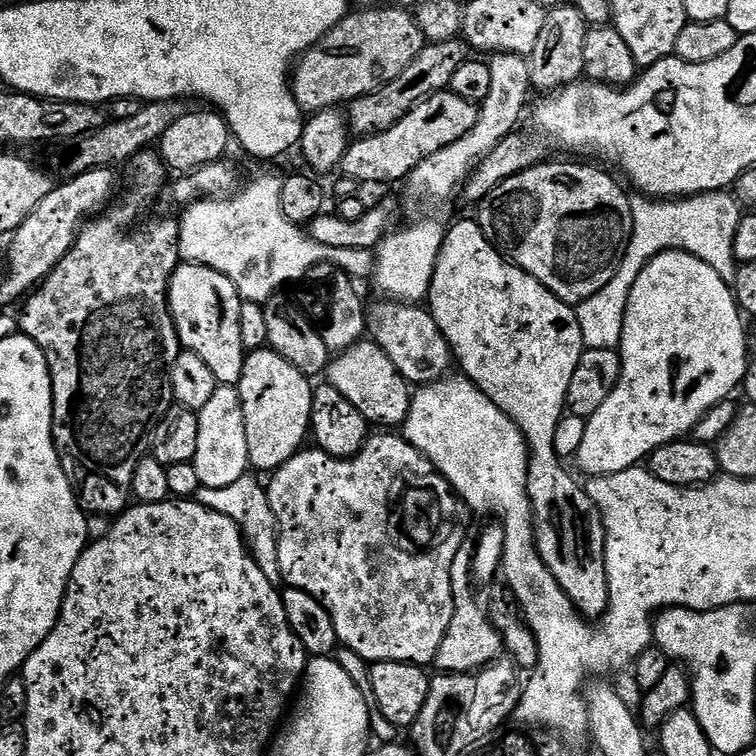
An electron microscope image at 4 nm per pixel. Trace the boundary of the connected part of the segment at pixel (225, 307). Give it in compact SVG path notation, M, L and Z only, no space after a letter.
M181 263L168 287L168 309L172 312L181 349L198 354L198 358L210 366L220 386L239 385L242 378L246 351L242 342L242 326L239 325L241 303L230 278L201 264Z

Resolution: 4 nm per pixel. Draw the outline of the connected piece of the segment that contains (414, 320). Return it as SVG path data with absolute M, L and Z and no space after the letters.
M404 302L383 303L376 304L373 308L371 305L367 309L367 331L370 333L371 339L375 340L379 348L388 355L390 362L394 362L394 366L398 366L398 374L402 374L402 378L412 386L423 386L432 384L435 380L445 379L449 375L448 367L453 367L454 357L442 330L438 330L438 322L434 322L431 311L427 307L409 306Z

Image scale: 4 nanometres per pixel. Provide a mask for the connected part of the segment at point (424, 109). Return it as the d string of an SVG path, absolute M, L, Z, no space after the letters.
M451 90L436 92L411 108L397 124L390 126L390 130L353 139L344 155L343 175L359 180L364 186L392 184L395 180L407 181L408 175L422 162L426 162L426 158L470 134L479 117L479 107L466 102L466 98L458 98L458 94Z

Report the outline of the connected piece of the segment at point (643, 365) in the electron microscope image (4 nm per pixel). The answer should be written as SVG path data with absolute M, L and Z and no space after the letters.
M663 252L655 256L644 267L642 274L638 274L638 282L634 282L634 286L630 290L626 314L622 317L622 327L618 341L618 351L620 353L620 377L618 382L614 386L614 390L610 390L610 398L606 398L606 402L602 402L602 406L598 406L598 410L594 410L594 414L587 417L582 444L578 447L574 457L574 463L585 472L585 477L613 476L627 468L637 467L641 462L647 461L648 457L652 455L652 452L658 446L666 446L670 442L687 437L692 429L696 427L696 423L713 406L718 402L729 399L733 395L732 391L735 388L737 391L743 385L744 375L750 363L750 357L748 357L748 336L744 333L743 319L745 320L745 317L742 315L740 305L736 303L729 281L718 278L717 272L710 270L710 266L706 262L694 258L688 252Z

